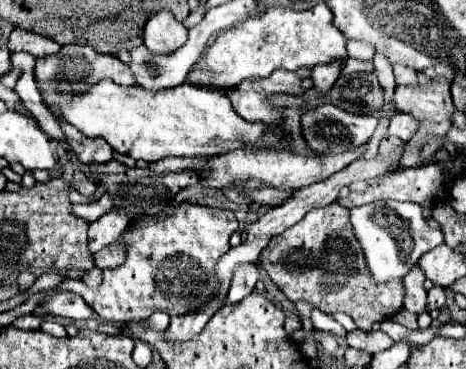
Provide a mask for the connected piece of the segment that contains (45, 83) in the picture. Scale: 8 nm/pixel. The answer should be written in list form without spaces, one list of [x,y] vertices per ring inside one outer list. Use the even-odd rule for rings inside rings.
[[[77,44],[61,46],[61,50],[57,54],[47,56],[43,60],[37,60],[37,66],[35,66],[35,80],[37,80],[37,88],[41,92],[43,90],[57,90],[57,92],[83,94],[93,84],[97,84],[97,82],[101,82],[105,78],[109,78],[109,80],[113,80],[113,82],[117,82],[121,86],[137,86],[137,80],[131,74],[129,66],[125,66],[119,58],[99,54],[89,46],[77,46]]]

